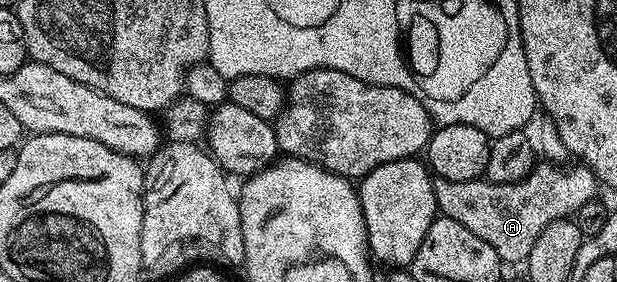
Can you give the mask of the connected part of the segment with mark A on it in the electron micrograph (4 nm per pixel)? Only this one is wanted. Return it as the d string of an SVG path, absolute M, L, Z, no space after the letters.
M538 164L520 182L453 182L435 177L439 215L456 220L456 224L464 224L464 228L480 236L480 240L488 240L503 264L525 263L532 244L548 224L557 218L576 215L582 205L596 198L600 183L594 173L581 164L575 167L575 170L568 170L557 165Z

